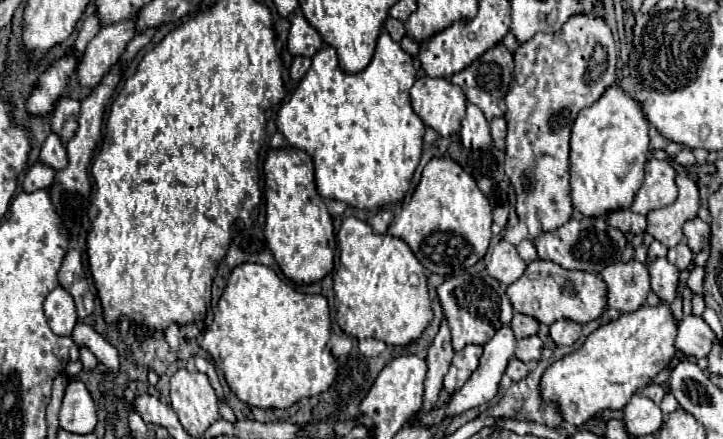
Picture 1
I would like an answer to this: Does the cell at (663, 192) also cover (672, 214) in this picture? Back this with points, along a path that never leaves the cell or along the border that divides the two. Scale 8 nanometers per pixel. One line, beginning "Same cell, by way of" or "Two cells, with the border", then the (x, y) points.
Two cells, with the border (646, 216), (650, 210), (662, 209), (663, 207), (667, 207), (667, 205), (672, 205), (677, 200), (678, 187), (676, 184), (676, 176), (678, 175)

